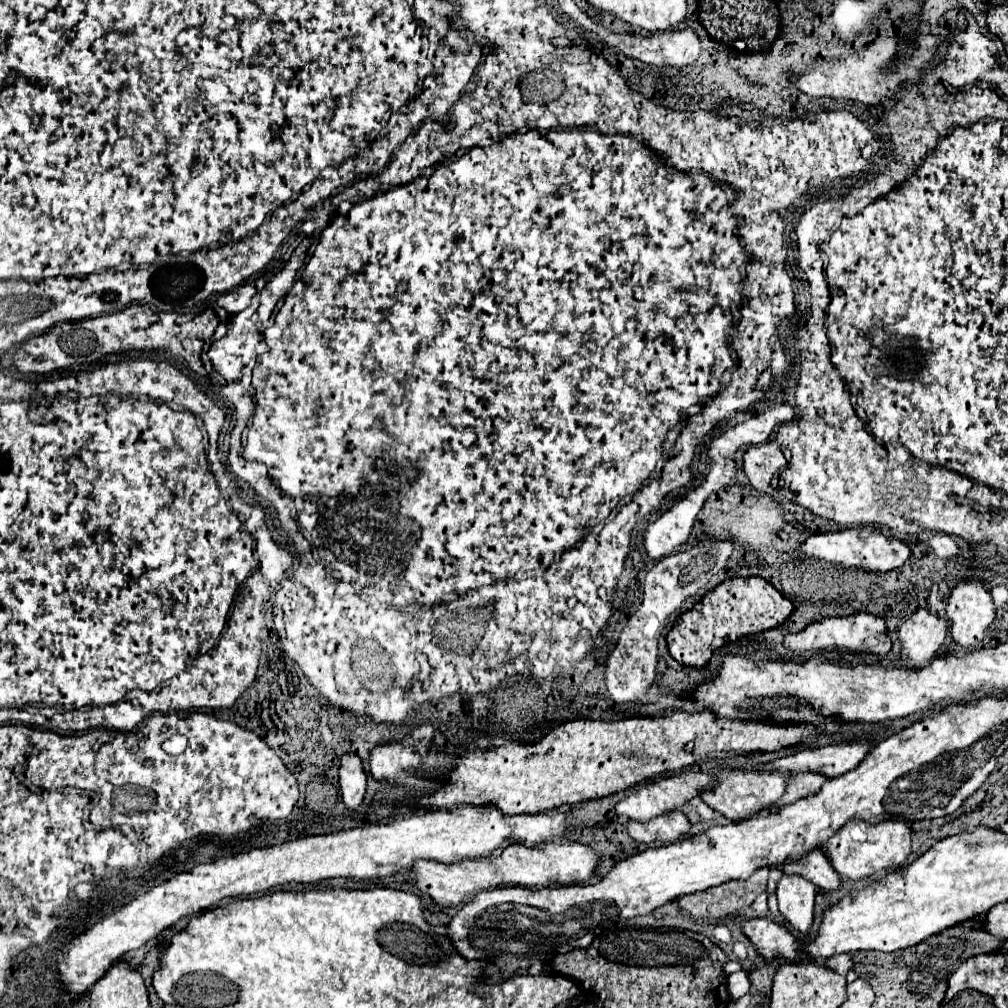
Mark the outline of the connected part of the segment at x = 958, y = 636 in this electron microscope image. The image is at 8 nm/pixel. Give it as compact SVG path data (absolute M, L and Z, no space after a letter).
M968 580L950 590L946 614L952 620L952 638L962 648L972 650L984 640L986 628L996 618L996 606L982 582Z

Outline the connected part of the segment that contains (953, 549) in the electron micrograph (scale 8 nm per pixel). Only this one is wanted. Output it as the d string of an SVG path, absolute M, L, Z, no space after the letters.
M940 533L932 536L929 544L931 548L934 548L934 552L938 556L942 556L942 558L950 558L950 556L956 556L960 552L958 546L956 546L956 542L954 542L954 538L948 536L948 534Z

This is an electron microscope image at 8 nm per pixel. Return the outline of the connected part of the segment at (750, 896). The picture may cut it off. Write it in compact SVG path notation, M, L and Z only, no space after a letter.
M768 868L756 870L748 880L730 880L706 892L694 892L678 898L678 906L690 912L694 918L726 918L744 906L750 906L754 898L766 892Z

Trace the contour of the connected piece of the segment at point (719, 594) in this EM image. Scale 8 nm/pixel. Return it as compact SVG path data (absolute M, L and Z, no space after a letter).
M760 576L750 578L730 578L718 584L714 590L710 590L700 602L694 604L692 610L684 612L672 630L666 636L670 654L676 662L684 666L702 668L714 648L722 646L724 640L738 640L750 634L758 634L770 628L776 628L788 620L792 614L792 602L784 598L770 582L766 582Z

